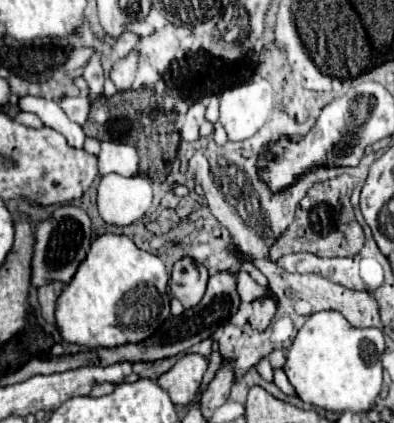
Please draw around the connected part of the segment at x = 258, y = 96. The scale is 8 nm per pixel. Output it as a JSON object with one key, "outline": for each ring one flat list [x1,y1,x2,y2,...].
{"outline":[[253,78,239,86,229,86,221,96,221,126,227,130,229,140,239,142,245,138,251,138,271,116,271,110,275,106,275,92,271,84,265,78]]}

